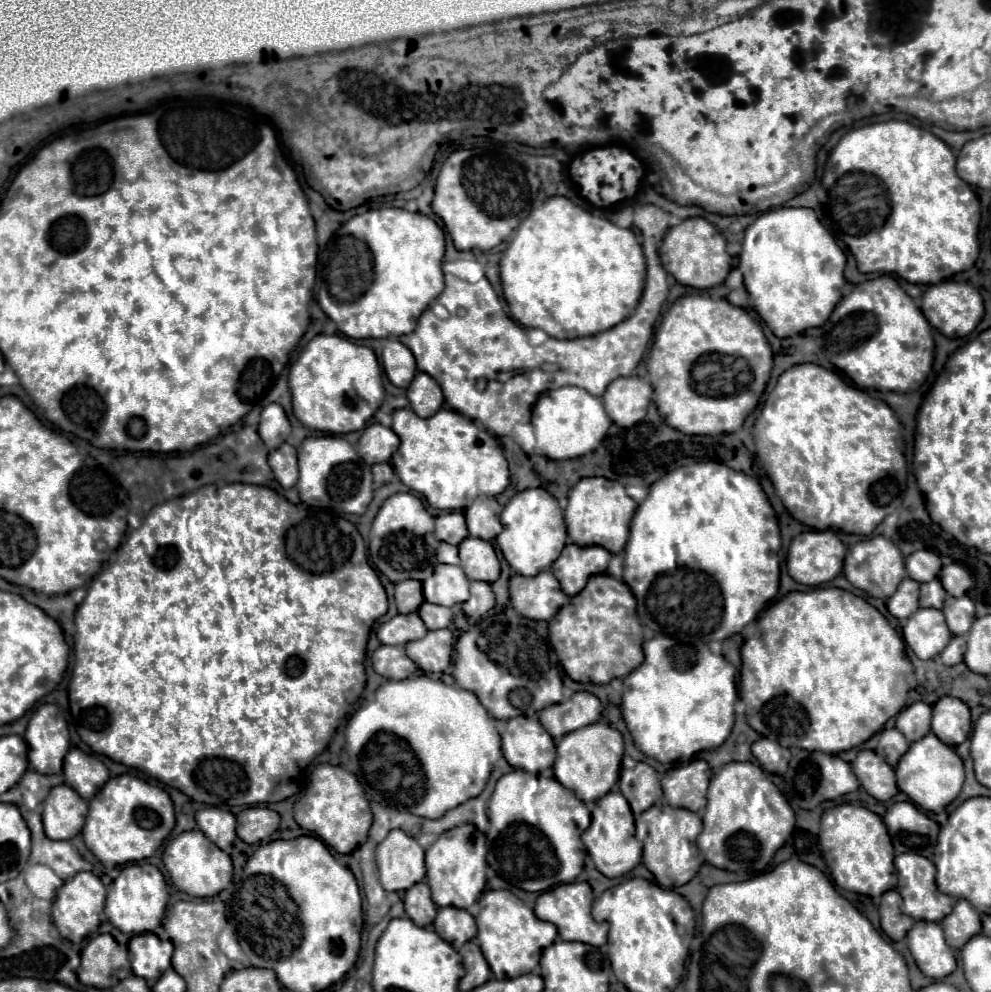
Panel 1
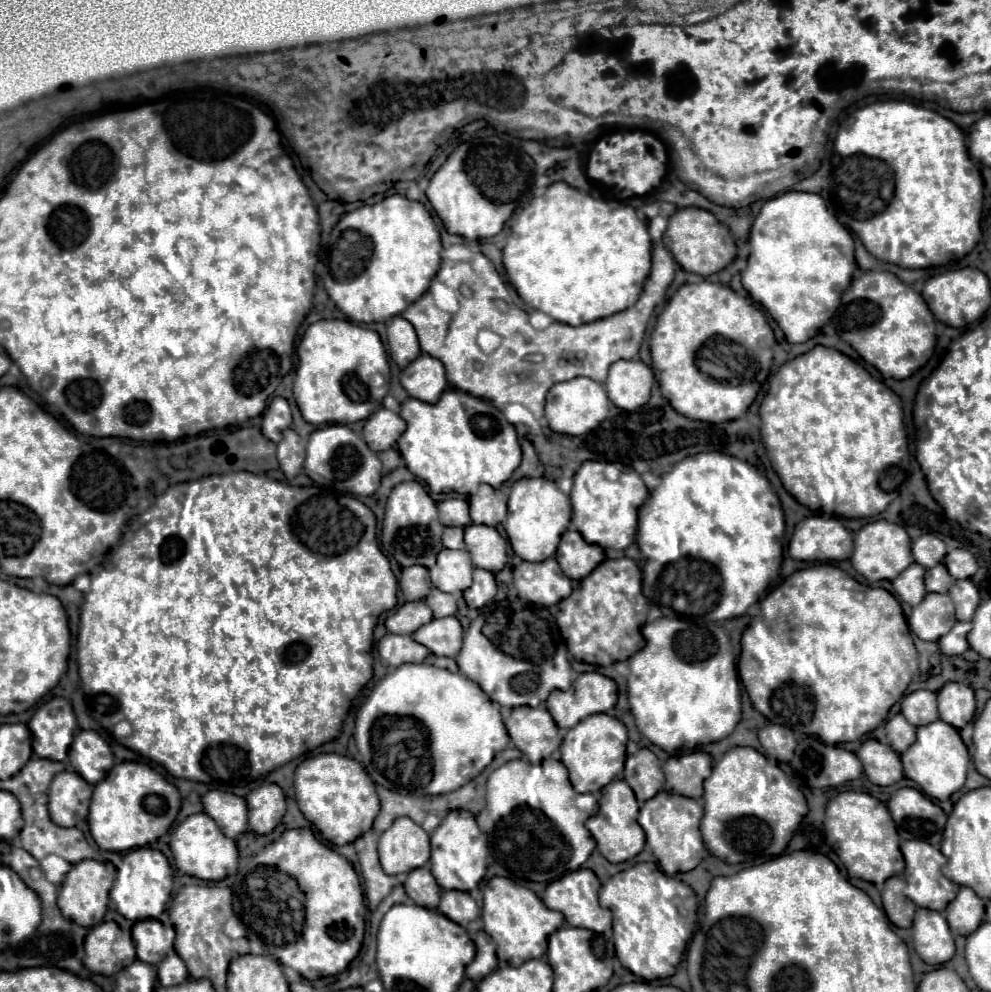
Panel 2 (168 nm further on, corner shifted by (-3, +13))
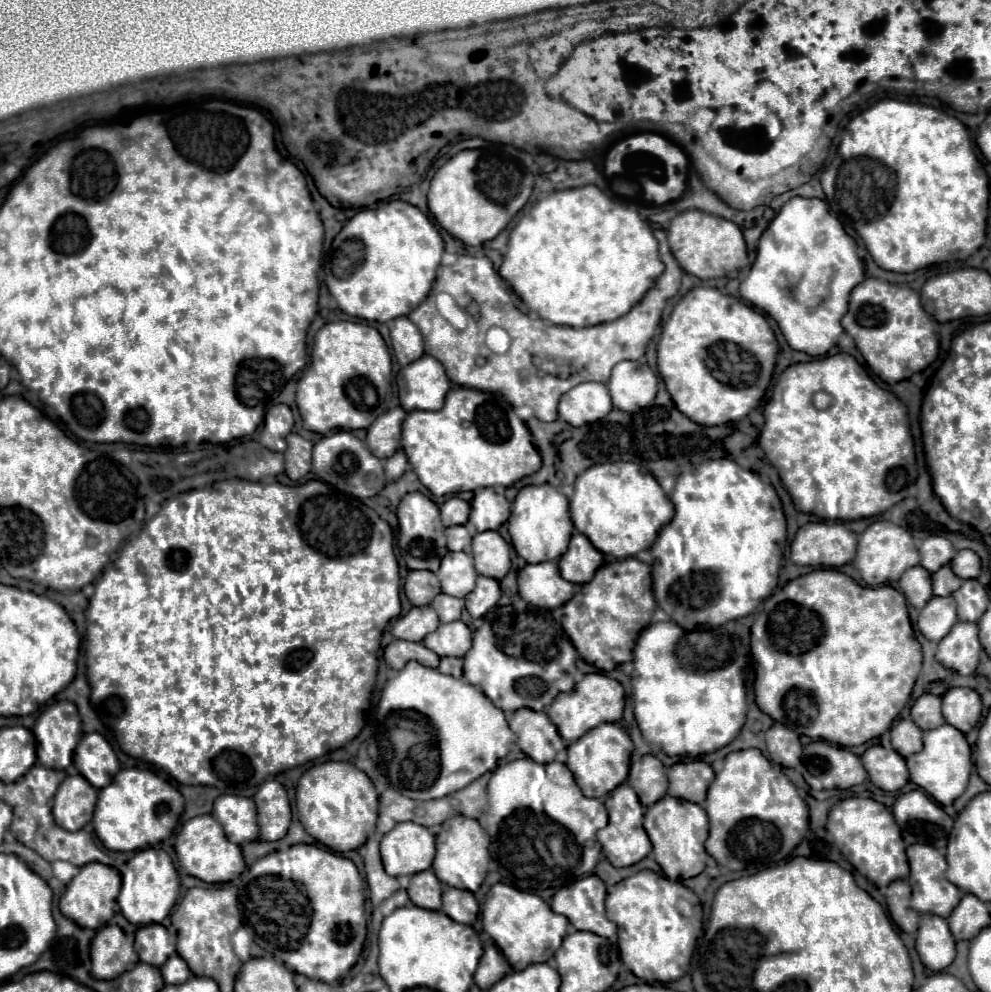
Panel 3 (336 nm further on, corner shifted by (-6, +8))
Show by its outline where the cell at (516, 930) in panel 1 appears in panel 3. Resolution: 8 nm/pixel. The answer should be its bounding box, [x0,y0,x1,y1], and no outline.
[481,883,568,971]

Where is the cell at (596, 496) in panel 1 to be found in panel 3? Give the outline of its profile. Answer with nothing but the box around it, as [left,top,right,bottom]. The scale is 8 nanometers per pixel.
[570,461,674,559]

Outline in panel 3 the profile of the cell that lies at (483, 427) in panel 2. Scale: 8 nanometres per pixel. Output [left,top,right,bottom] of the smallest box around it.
[402,387,540,497]

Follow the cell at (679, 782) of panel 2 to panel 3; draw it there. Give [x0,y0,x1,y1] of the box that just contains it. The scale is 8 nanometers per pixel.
[668,761,714,805]

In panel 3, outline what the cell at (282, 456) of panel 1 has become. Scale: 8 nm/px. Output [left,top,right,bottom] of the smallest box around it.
[284,433,312,481]

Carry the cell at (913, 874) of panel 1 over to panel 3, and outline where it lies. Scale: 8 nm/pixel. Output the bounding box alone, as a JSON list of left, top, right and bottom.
[908,843,962,917]

